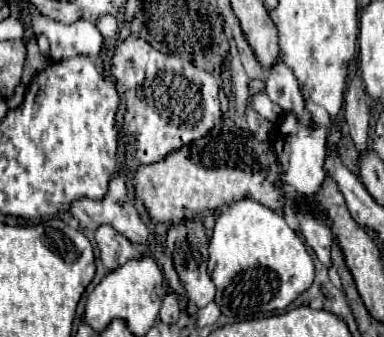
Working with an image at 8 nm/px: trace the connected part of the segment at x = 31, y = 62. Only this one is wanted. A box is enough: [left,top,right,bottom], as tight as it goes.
[21,38,49,84]

